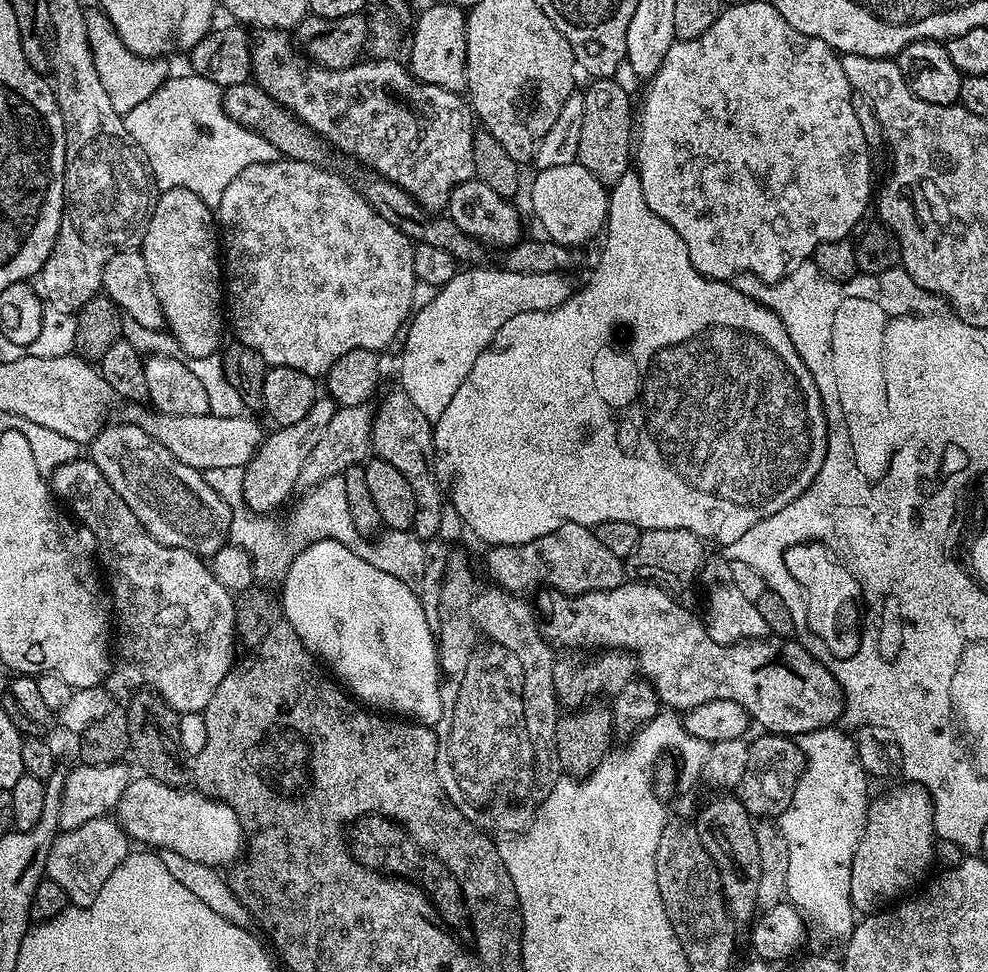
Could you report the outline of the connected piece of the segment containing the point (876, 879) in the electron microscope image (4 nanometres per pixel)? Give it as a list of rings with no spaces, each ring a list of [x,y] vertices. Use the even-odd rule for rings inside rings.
[[[904,782],[901,788],[890,789],[889,792],[882,793],[877,800],[875,797],[868,805],[868,821],[864,823],[864,833],[858,842],[858,850],[854,854],[850,870],[850,898],[853,909],[857,913],[868,914],[881,906],[891,905],[905,894],[911,893],[913,891],[911,888],[927,874],[928,867],[933,867],[937,839],[932,796],[922,785]]]

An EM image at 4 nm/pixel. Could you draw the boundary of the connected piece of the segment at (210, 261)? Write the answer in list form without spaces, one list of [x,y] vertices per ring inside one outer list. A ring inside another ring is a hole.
[[[188,187],[163,189],[162,194],[155,197],[142,251],[154,294],[158,294],[158,302],[162,304],[165,325],[171,339],[178,342],[181,353],[188,358],[217,355],[225,339],[226,316],[222,311],[222,244],[218,239],[218,224],[213,209],[208,208],[206,202],[202,202],[202,198],[198,198]]]

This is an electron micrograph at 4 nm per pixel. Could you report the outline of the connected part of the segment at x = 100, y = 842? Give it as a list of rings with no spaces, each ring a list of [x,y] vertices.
[[[99,816],[90,822],[82,822],[82,826],[69,832],[61,831],[50,846],[44,871],[47,879],[58,882],[58,886],[66,890],[69,905],[85,908],[102,894],[106,878],[110,878],[129,855],[130,841],[123,828],[115,819]]]

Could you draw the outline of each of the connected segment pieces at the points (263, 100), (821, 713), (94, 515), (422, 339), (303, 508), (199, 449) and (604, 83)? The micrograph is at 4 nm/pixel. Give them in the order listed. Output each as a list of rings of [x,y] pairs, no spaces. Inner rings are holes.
[[[249,82],[230,86],[223,89],[223,94],[226,114],[230,114],[230,118],[246,126],[248,130],[262,134],[281,157],[313,164],[319,168],[328,168],[331,165],[334,152],[328,143],[317,132],[310,130],[310,126],[303,124],[289,108],[283,108],[277,100],[270,98],[270,94],[266,94],[266,90],[262,90],[259,84]]]
[[[625,582],[610,590],[594,590],[593,592],[577,592],[575,594],[555,590],[541,591],[539,593],[541,596],[537,598],[537,605],[535,604],[535,607],[538,609],[538,620],[542,625],[544,639],[557,649],[564,648],[560,650],[623,650],[631,652],[636,658],[643,679],[648,680],[654,686],[661,705],[667,706],[672,710],[687,710],[694,706],[702,706],[702,702],[714,702],[715,700],[738,702],[738,706],[745,708],[745,710],[748,711],[749,717],[751,717],[755,723],[757,720],[757,722],[764,727],[761,729],[763,729],[765,733],[778,736],[791,736],[793,738],[799,738],[802,734],[813,732],[819,728],[827,728],[835,725],[837,721],[843,717],[844,692],[840,689],[840,684],[834,678],[834,674],[830,674],[830,670],[826,666],[822,666],[822,662],[818,662],[802,647],[799,640],[769,634],[762,640],[743,640],[741,644],[719,644],[718,642],[714,642],[714,638],[710,638],[708,629],[704,626],[703,619],[701,619],[697,613],[695,616],[690,609],[683,608],[683,606],[676,601],[679,599],[677,599],[673,593],[669,592],[668,589],[660,587],[660,585],[653,582],[632,583],[634,584]]]
[[[77,458],[55,468],[50,473],[50,487],[53,493],[66,505],[67,511],[87,531],[91,532],[95,547],[98,549],[98,564],[106,577],[106,588],[110,593],[110,607],[114,613],[114,648],[115,651],[116,648],[120,651],[120,664],[124,667],[125,678],[130,683],[136,684],[132,686],[143,686],[145,689],[159,694],[175,712],[203,712],[206,705],[210,702],[210,698],[214,698],[214,690],[218,690],[218,682],[222,682],[222,678],[226,678],[226,674],[234,666],[232,647],[237,647],[238,639],[235,624],[236,601],[233,593],[215,577],[211,567],[196,553],[185,548],[166,546],[154,539],[144,529],[142,522],[138,522],[134,510],[130,510],[130,506],[126,506],[124,499],[116,493],[114,486],[110,486],[110,482],[106,482],[102,470],[98,470],[98,466],[91,458]]]
[[[468,266],[457,271],[456,276],[438,288],[434,298],[422,309],[413,311],[407,321],[406,346],[398,357],[399,387],[427,420],[436,421],[442,410],[450,406],[450,398],[454,398],[466,374],[470,374],[474,362],[514,314],[554,310],[570,299],[574,291],[574,284],[560,270],[516,273],[503,266],[484,267]]]
[[[341,475],[326,478],[320,484],[309,487],[304,494],[305,496],[297,502],[296,509],[284,521],[275,520],[272,514],[248,514],[245,518],[238,540],[251,552],[257,577],[283,577],[299,552],[312,544],[317,544],[319,540],[333,540],[342,542],[342,546],[354,550],[363,560],[370,562],[370,566],[378,566],[378,570],[394,574],[398,582],[414,590],[419,589],[419,584],[424,580],[424,571],[428,568],[428,556],[424,553],[425,541],[417,538],[415,532],[389,528],[381,531],[375,539],[361,536],[354,528],[353,519],[350,518],[345,483]]]
[[[132,406],[126,416],[127,423],[137,424],[142,430],[146,430],[146,434],[150,434],[152,440],[157,440],[163,448],[170,450],[170,454],[174,454],[174,458],[178,458],[178,462],[186,462],[186,466],[198,468],[201,472],[211,470],[220,466],[236,466],[244,468],[252,460],[256,454],[258,445],[262,440],[262,432],[260,428],[251,420],[251,415],[241,414],[235,416],[233,420],[230,418],[218,418],[214,415],[195,416],[194,414],[166,414],[158,412],[148,406]]]
[[[596,78],[591,81],[592,85],[582,92],[584,98],[584,117],[582,118],[582,132],[578,134],[577,161],[590,170],[598,182],[605,186],[611,186],[622,178],[622,174],[630,171],[630,147],[632,144],[632,133],[630,128],[634,126],[634,108],[632,112],[633,97],[622,86],[618,86],[615,78]]]

